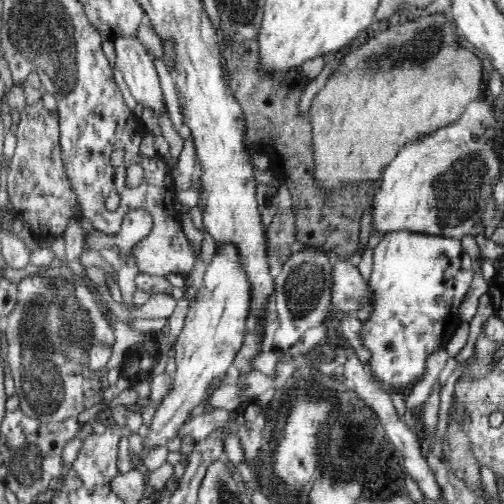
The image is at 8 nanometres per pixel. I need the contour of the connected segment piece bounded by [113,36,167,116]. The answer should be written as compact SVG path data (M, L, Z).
M121 36L113 40L117 68L128 85L139 108L148 108L160 116L167 112L166 98L153 59L135 36Z

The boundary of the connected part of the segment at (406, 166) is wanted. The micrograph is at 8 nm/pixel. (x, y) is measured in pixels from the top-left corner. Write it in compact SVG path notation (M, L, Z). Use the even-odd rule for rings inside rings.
M490 99L474 100L453 124L412 140L398 150L394 160L385 167L380 186L371 198L372 224L380 236L398 230L421 232L426 236L445 236L459 241L462 237L470 236L470 230L476 228L488 199L492 197L493 178L500 178L501 175L502 159L493 145L495 136L498 136L496 115Z

